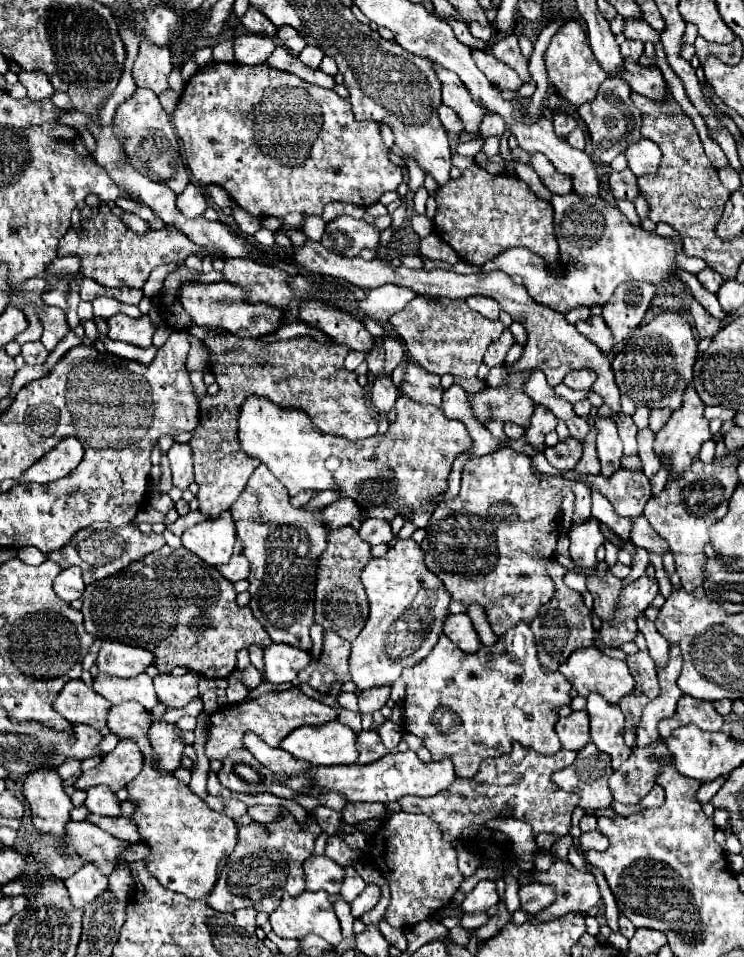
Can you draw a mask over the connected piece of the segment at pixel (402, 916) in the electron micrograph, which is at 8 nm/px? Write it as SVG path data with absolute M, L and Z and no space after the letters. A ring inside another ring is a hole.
M398 811L382 823L372 840L374 843L370 844L368 857L376 860L377 869L388 880L392 895L392 901L384 915L390 927L410 929L418 921L434 915L434 911L450 905L464 877L458 869L458 857L454 847L442 841L438 823L424 815L410 815Z

